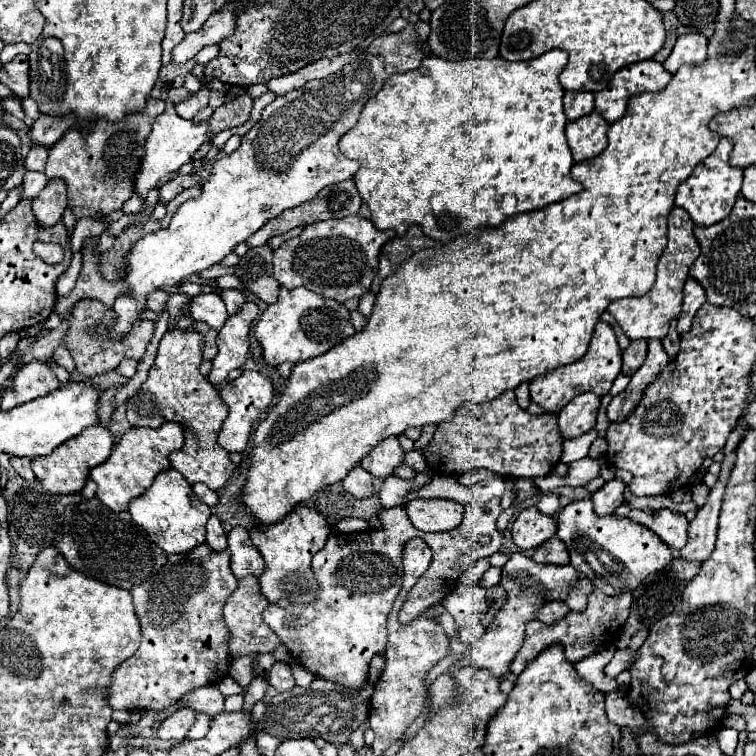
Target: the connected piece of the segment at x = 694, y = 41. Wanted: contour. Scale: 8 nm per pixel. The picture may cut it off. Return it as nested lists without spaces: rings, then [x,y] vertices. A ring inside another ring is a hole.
[[[691,32],[691,34],[683,34],[677,38],[675,48],[671,52],[671,56],[665,60],[665,70],[675,74],[677,68],[681,64],[695,64],[695,62],[703,62],[707,58],[707,38],[701,32]]]

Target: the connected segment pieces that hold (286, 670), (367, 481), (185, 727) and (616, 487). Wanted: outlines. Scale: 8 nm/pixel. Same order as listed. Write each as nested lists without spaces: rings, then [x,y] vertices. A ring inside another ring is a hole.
[[[277,662],[269,674],[267,674],[267,682],[277,690],[277,692],[287,692],[295,686],[295,680],[293,680],[293,674],[291,674],[291,668],[287,662]]]
[[[355,466],[347,478],[343,480],[343,488],[353,496],[353,498],[371,498],[373,496],[373,484],[371,484],[371,474],[363,470],[361,466]]]
[[[181,708],[163,720],[163,724],[157,730],[157,736],[165,742],[181,742],[181,740],[185,740],[193,722],[195,722],[195,710]]]
[[[615,478],[611,482],[605,482],[605,486],[599,488],[591,496],[593,504],[595,504],[595,514],[599,514],[599,516],[613,514],[623,504],[623,490],[625,490],[623,480]]]

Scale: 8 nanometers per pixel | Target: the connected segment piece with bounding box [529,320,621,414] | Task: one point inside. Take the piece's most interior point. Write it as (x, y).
(595, 372)

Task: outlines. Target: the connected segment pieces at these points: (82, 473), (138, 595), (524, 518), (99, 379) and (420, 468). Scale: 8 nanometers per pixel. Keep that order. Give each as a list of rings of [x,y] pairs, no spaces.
[[[91,426],[87,430],[83,430],[79,436],[63,442],[63,446],[57,446],[49,456],[45,458],[33,458],[31,466],[33,472],[37,476],[37,480],[41,482],[41,486],[45,490],[49,490],[51,494],[77,494],[83,490],[87,478],[89,478],[89,470],[103,464],[113,448],[113,436],[107,428],[103,426]]]
[[[201,544],[185,554],[169,554],[167,564],[163,566],[159,578],[151,578],[139,586],[133,586],[131,596],[135,604],[137,618],[141,622],[143,642],[139,650],[121,662],[111,674],[111,694],[109,704],[113,710],[155,710],[163,712],[165,708],[179,704],[189,692],[221,682],[229,670],[229,640],[231,634],[223,620],[223,606],[227,598],[235,592],[237,578],[229,568],[229,550],[215,552]]]
[[[525,508],[513,522],[511,536],[517,548],[533,550],[549,540],[557,532],[557,522],[551,516],[541,514],[537,508]]]
[[[111,370],[105,374],[96,376],[92,381],[98,386],[100,391],[105,392],[117,384],[126,385],[129,379],[121,376],[115,370]]]
[[[411,450],[411,452],[405,452],[405,464],[407,466],[411,466],[415,472],[427,472],[427,474],[431,474],[431,470],[427,470],[427,464],[425,464],[425,458],[423,458],[423,454],[421,452],[417,452],[417,450]]]

